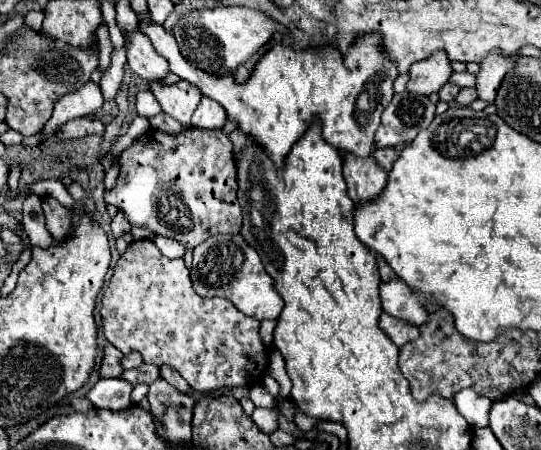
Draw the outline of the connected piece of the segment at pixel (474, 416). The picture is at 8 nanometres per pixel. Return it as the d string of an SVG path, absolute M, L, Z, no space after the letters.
M459 390L453 398L459 414L475 428L489 426L489 412L493 402L487 396L481 396L473 390Z

